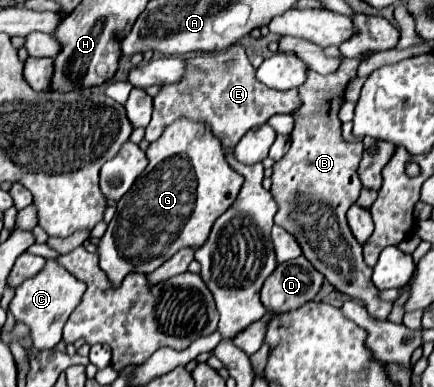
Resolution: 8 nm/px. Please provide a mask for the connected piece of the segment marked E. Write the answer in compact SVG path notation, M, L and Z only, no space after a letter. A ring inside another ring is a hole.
M231 46L225 52L197 56L189 62L187 80L179 80L163 90L153 100L153 118L145 128L145 140L153 142L163 134L163 130L179 118L193 122L203 122L211 132L221 140L223 150L235 148L243 134L263 122L273 114L289 114L299 104L297 88L291 90L273 90L255 80L255 70L243 50L243 46ZM227 60L235 60L227 66Z

